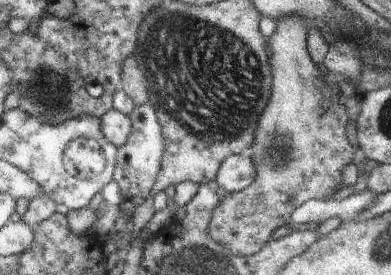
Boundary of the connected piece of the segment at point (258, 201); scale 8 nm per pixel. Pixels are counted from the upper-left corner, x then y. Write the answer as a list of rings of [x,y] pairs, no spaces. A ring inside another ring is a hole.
[[[283,17],[278,21],[276,31],[270,36],[270,52],[272,55],[269,56],[269,62],[271,65],[273,84],[272,84],[272,98],[264,110],[264,114],[260,116],[260,122],[258,122],[258,130],[256,130],[256,142],[252,146],[252,150],[249,151],[249,155],[253,159],[256,168],[256,177],[254,183],[246,188],[243,192],[230,193],[216,206],[216,209],[211,215],[211,222],[209,225],[209,236],[218,242],[221,246],[224,246],[231,254],[238,255],[240,258],[256,255],[266,244],[271,240],[272,233],[280,227],[284,227],[291,220],[291,215],[295,212],[296,208],[299,208],[303,203],[310,200],[327,200],[331,199],[332,195],[343,188],[343,176],[344,171],[348,165],[353,162],[354,148],[346,136],[346,126],[350,121],[348,118],[348,112],[345,106],[339,104],[339,96],[325,83],[325,76],[318,70],[315,63],[311,60],[310,54],[307,48],[307,34],[308,34],[308,22],[307,19],[299,17]]]

